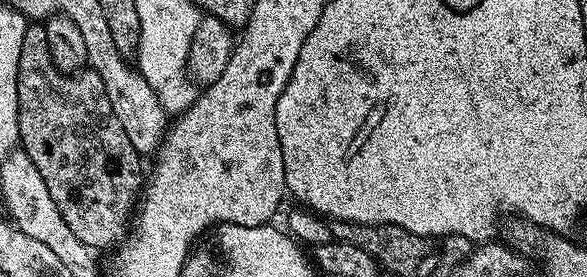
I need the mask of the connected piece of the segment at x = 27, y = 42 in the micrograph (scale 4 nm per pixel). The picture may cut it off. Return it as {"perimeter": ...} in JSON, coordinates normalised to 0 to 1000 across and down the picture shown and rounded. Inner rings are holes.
{"perimeter":[[[66,76],[48,79],[43,134],[36,134],[36,206],[29,235],[29,379],[32,383],[36,542],[46,556],[49,581],[56,581],[56,596],[63,596],[63,625],[70,625],[70,639],[77,639],[77,668],[90,711],[90,740],[97,740],[97,769],[104,769],[104,783],[111,783],[111,812],[118,812],[118,827],[124,827],[126,848],[158,899],[189,888],[194,895],[208,877],[216,856],[220,794],[232,758],[233,722],[239,715],[240,679],[247,661],[247,603],[244,617],[242,596],[237,592],[240,563],[233,538],[227,538],[220,495],[213,495],[213,466],[206,466],[206,437],[199,437],[199,408],[193,408],[193,379],[186,379],[186,350],[179,350],[179,307],[172,296],[172,278],[164,256],[153,249],[126,264],[97,249],[97,235],[90,235],[90,206],[83,191],[83,148],[77,134],[77,94]]]}

